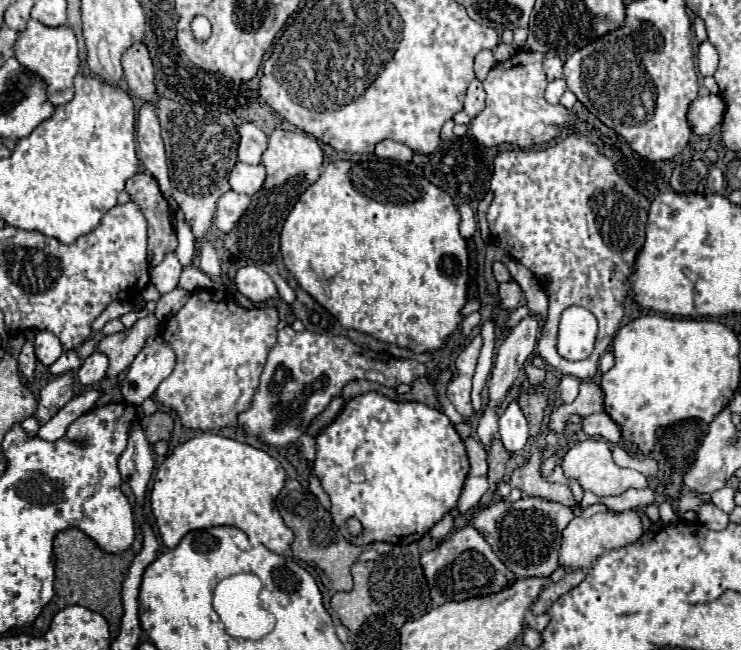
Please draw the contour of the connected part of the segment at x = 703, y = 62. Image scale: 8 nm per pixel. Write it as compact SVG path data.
M704 40L698 48L698 66L702 76L712 76L718 68L718 52L708 40Z

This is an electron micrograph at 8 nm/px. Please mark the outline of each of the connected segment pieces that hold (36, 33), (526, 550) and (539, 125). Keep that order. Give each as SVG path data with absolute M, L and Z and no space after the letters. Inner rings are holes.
M30 20L26 30L18 34L18 42L14 48L14 54L18 62L22 62L28 70L36 72L44 82L48 84L48 100L56 106L66 104L74 96L72 80L78 74L80 58L78 58L78 40L74 36L74 30L64 24L62 28L50 28L40 24L38 20Z
M522 496L518 502L508 502L508 506L504 500L500 500L482 508L474 516L474 528L484 534L484 538L490 542L498 558L518 578L550 576L558 568L562 530L568 526L572 518L574 518L574 510L564 504L550 502L544 498L534 498L534 496ZM506 540L508 540L508 558L506 558Z
M518 50L510 60L498 62L486 76L486 108L472 120L474 138L484 146L512 144L518 148L528 148L532 144L542 144L556 138L570 122L572 112L564 106L552 106L544 100L546 74L542 70L542 52Z

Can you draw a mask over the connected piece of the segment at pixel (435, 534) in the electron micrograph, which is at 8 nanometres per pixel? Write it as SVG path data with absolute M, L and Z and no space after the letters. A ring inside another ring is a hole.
M446 514L442 520L437 522L430 530L429 535L436 539L442 540L445 538L453 529L454 519L450 514Z

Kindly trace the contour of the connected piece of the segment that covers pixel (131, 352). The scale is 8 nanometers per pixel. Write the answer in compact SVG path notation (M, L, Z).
M146 316L134 322L132 328L126 328L124 332L104 336L98 344L98 350L104 352L110 358L108 376L118 376L122 370L126 370L136 354L144 348L148 336L158 332L158 324L154 318Z

